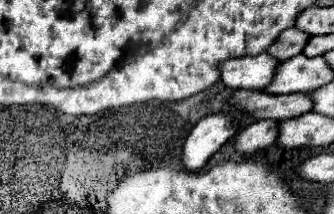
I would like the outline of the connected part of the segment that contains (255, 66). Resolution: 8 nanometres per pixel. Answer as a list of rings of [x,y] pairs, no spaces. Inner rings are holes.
[[[268,52],[258,54],[258,56],[244,56],[244,58],[234,58],[226,60],[220,66],[222,82],[228,88],[252,88],[252,90],[264,90],[278,68],[278,60],[272,58]]]

